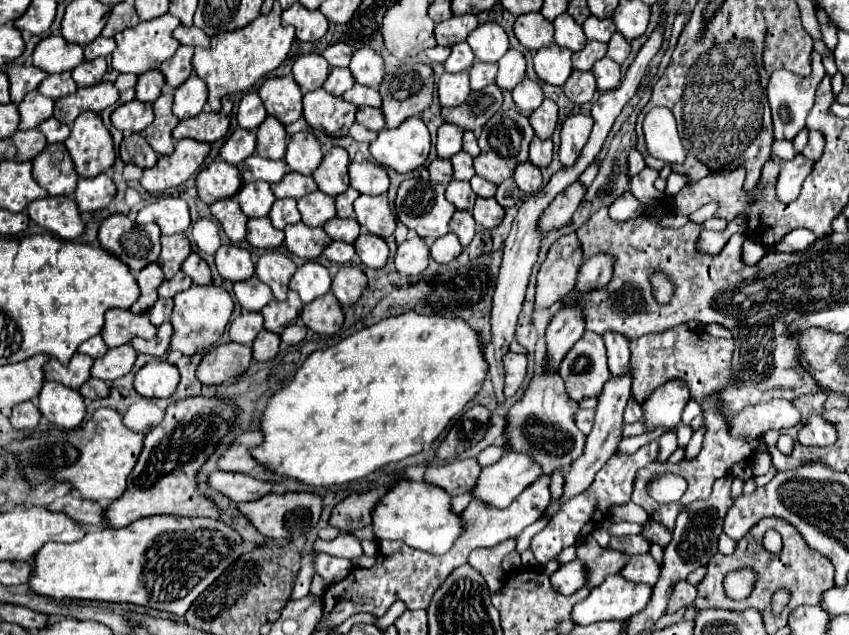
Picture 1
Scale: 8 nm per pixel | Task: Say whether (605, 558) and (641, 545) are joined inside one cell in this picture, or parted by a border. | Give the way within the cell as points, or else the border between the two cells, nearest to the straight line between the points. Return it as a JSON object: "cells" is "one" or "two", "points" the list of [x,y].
{"cells":"two","points":[[609,546],[610,548],[618,549],[620,552],[625,552],[629,556]]}

